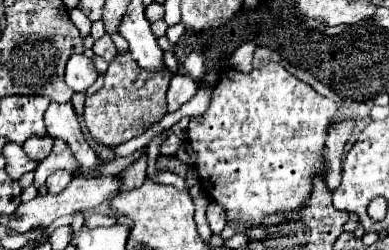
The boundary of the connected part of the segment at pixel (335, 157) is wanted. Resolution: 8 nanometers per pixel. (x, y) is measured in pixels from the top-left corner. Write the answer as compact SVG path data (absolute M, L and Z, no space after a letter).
M349 120L333 124L331 130L329 130L329 140L327 140L327 148L325 148L325 158L327 158L327 164L329 164L329 176L325 178L325 184L327 184L329 192L335 192L339 188L341 154L343 154L347 140L349 140L351 130L353 130L353 122L349 122Z

